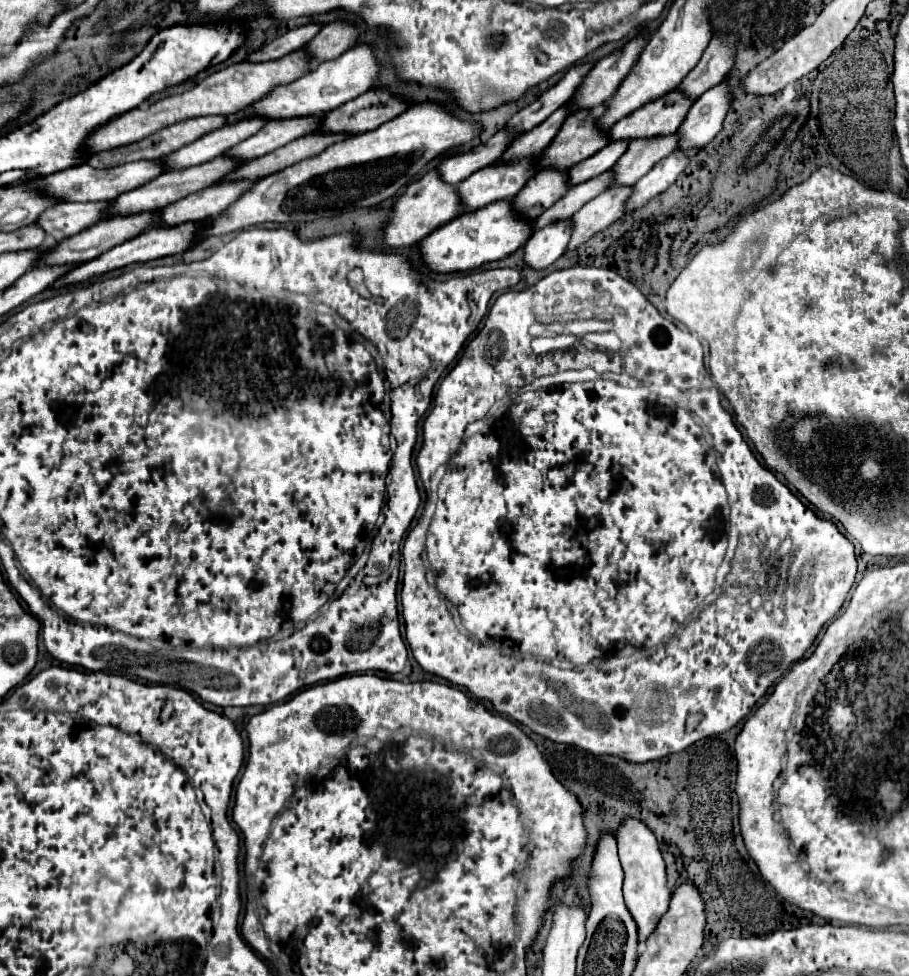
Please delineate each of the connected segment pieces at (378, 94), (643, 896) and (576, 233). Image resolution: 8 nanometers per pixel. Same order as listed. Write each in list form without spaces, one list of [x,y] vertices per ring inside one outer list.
[[[368,90],[366,94],[322,114],[318,132],[338,134],[340,128],[344,128],[344,134],[362,134],[366,130],[374,130],[390,118],[396,118],[406,108],[406,102],[384,90]]]
[[[632,816],[624,818],[618,826],[616,840],[618,840],[618,856],[622,862],[622,870],[624,870],[626,906],[638,924],[640,944],[644,944],[644,940],[654,932],[662,914],[668,910],[670,890],[666,886],[666,866],[664,866],[656,836],[642,820],[632,818]]]
[[[616,186],[614,190],[608,188],[590,202],[584,204],[582,210],[578,210],[570,220],[572,220],[572,238],[568,242],[566,252],[576,250],[582,246],[586,240],[590,240],[594,234],[602,232],[606,226],[616,222],[622,212],[626,198],[632,194],[632,188],[626,186]]]

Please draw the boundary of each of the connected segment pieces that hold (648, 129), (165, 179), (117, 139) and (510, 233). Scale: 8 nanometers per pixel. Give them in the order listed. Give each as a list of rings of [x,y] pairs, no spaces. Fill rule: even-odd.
[[[670,92],[656,102],[650,102],[634,114],[622,118],[608,132],[610,140],[636,140],[636,138],[662,138],[674,134],[684,120],[692,100],[682,98],[680,92]]]
[[[218,156],[212,162],[206,162],[202,166],[192,166],[186,170],[174,170],[174,172],[164,172],[158,178],[138,186],[138,190],[130,190],[126,194],[120,194],[114,200],[114,206],[110,206],[110,214],[106,214],[108,218],[112,218],[114,214],[136,214],[136,212],[146,212],[146,210],[160,210],[172,202],[178,202],[180,198],[186,198],[188,194],[194,194],[198,190],[204,190],[212,184],[216,184],[222,176],[226,176],[230,170],[234,170],[236,164],[230,162],[230,158]]]
[[[302,50],[292,52],[280,60],[258,62],[258,64],[252,64],[252,62],[232,64],[224,70],[210,74],[200,84],[196,84],[194,88],[190,88],[178,96],[168,96],[168,98],[158,100],[154,104],[138,106],[134,110],[128,110],[124,116],[114,118],[114,122],[110,122],[106,126],[98,126],[98,130],[94,130],[94,134],[90,134],[90,142],[86,142],[86,144],[90,146],[90,150],[94,150],[94,154],[98,154],[104,150],[114,150],[114,146],[118,148],[118,146],[138,142],[138,140],[146,138],[148,134],[154,134],[160,128],[166,128],[170,124],[176,124],[176,122],[182,122],[188,118],[198,118],[198,116],[208,116],[208,114],[228,116],[228,114],[240,112],[242,108],[246,108],[252,102],[266,96],[272,88],[276,88],[280,84],[294,82],[302,74],[310,72],[314,66],[316,64],[310,62],[310,56],[302,54]]]
[[[500,200],[476,212],[466,212],[450,220],[448,226],[440,226],[440,230],[434,230],[434,234],[418,242],[418,252],[420,252],[420,260],[432,272],[452,274],[452,272],[476,270],[486,262],[494,262],[504,256],[510,256],[512,252],[522,248],[530,236],[532,236],[530,220],[518,218],[518,212],[510,210],[510,202]]]

